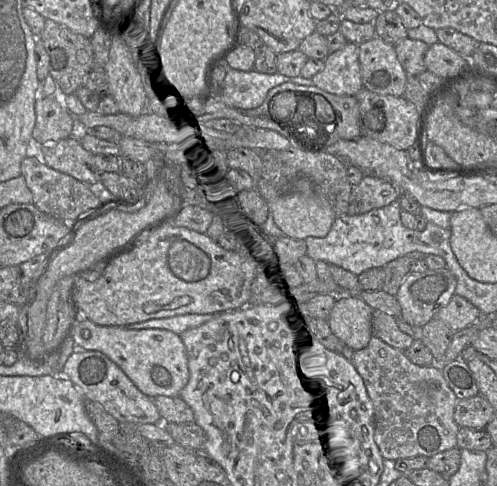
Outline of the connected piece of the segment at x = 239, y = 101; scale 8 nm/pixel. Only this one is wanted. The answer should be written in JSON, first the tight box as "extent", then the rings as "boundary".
{"extent":[214,68,315,109],"boundary":[[[228,68],[223,87],[214,99],[220,99],[227,106],[237,109],[254,109],[259,107],[270,89],[286,82],[297,85],[315,86],[312,79],[302,76],[287,77],[279,72],[265,74],[256,71],[241,71]]]}

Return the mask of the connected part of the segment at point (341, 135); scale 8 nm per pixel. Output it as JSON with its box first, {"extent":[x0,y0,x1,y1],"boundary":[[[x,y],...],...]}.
{"extent":[319,90,360,144],"boundary":[[[323,90],[321,93],[335,112],[335,121],[332,124],[319,125],[323,129],[334,130],[334,134],[327,134],[323,143],[331,144],[337,140],[354,140],[360,137],[360,111],[356,97],[337,96]]]}

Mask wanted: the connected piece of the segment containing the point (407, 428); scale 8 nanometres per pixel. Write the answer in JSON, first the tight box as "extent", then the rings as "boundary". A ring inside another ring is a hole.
{"extent":[352,335,460,461],"boundary":[[[374,335],[364,349],[355,351],[352,364],[362,377],[372,401],[374,440],[384,459],[396,461],[417,456],[430,458],[457,448],[460,427],[454,420],[454,411],[458,399],[446,383],[440,365],[417,366],[405,356],[403,351],[389,346]]]}

